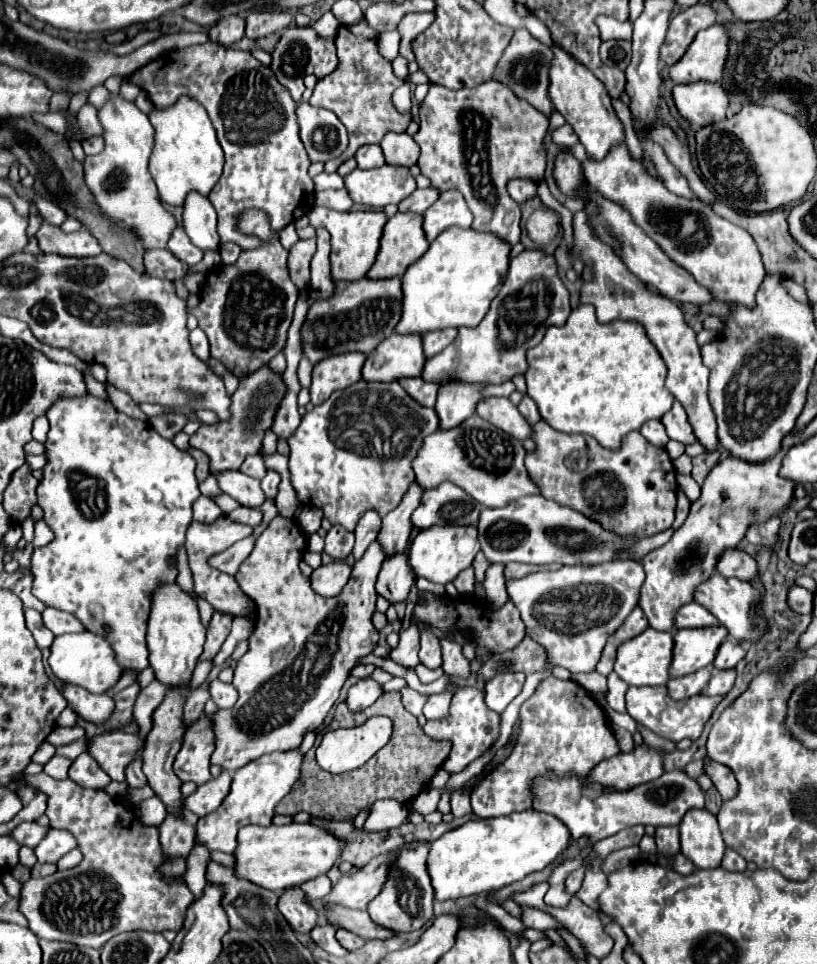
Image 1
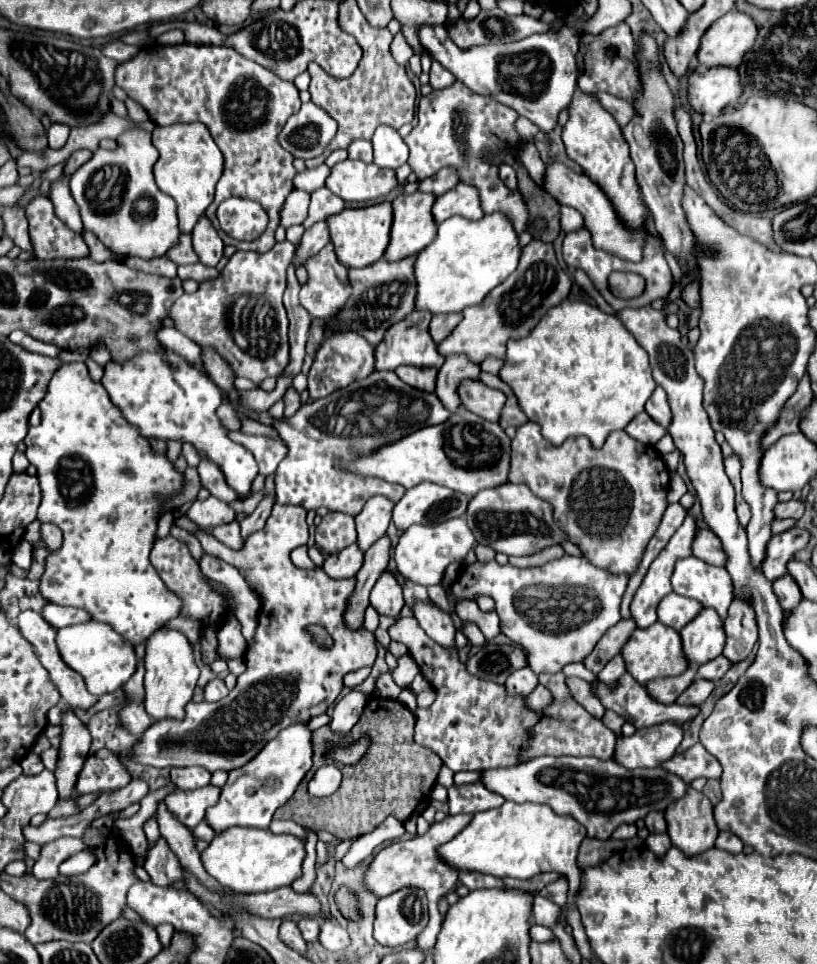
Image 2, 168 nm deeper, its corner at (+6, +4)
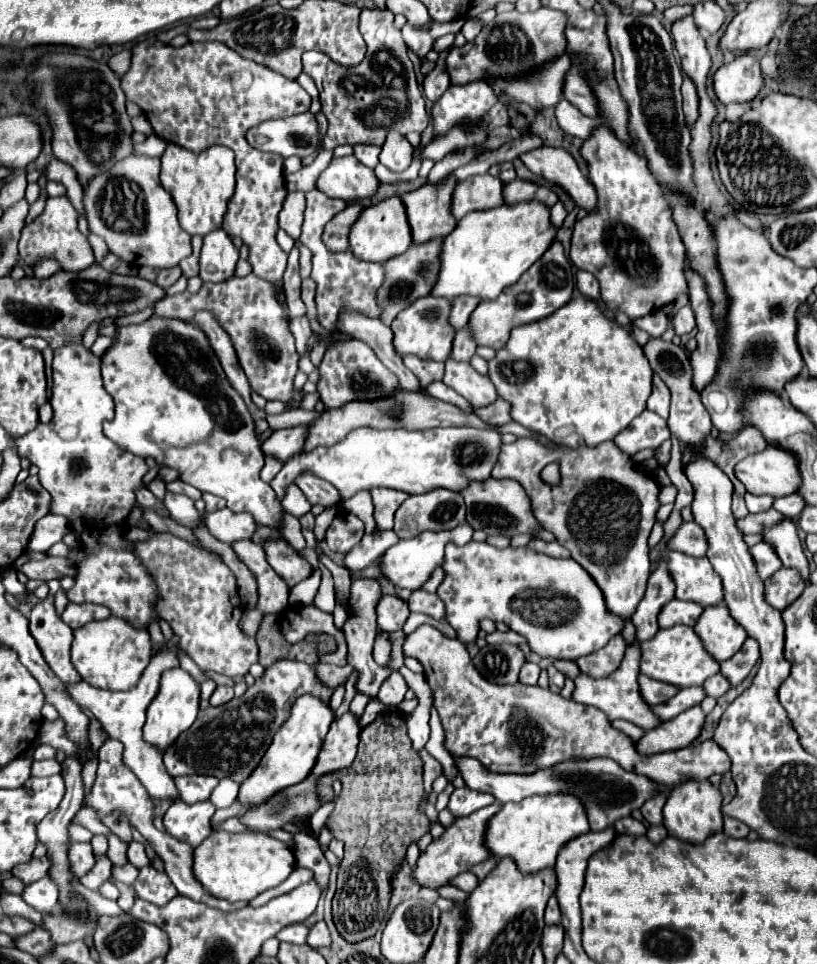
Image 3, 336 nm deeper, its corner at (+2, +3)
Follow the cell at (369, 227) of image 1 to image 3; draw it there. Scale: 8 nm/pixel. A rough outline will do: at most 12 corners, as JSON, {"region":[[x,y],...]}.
{"region":[[400,197],[366,207],[350,229],[364,261],[388,261],[412,241]]}

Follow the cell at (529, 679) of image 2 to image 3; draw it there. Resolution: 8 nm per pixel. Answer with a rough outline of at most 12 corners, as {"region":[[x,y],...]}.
{"region":[[524,663],[520,683],[536,685],[540,667]]}

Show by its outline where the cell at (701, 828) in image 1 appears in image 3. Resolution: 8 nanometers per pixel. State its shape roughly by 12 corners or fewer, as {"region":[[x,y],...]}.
{"region":[[710,781],[670,789],[668,835],[702,843],[722,831],[722,795]]}

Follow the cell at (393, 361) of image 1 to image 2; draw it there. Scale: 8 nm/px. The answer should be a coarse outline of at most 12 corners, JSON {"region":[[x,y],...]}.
{"region":[[412,312],[376,346],[376,370],[440,368],[432,314]]}

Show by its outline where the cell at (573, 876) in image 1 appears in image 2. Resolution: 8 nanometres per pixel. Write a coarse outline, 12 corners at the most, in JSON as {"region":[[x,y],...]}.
{"region":[[560,876],[542,888],[542,896],[564,906],[568,880]]}

